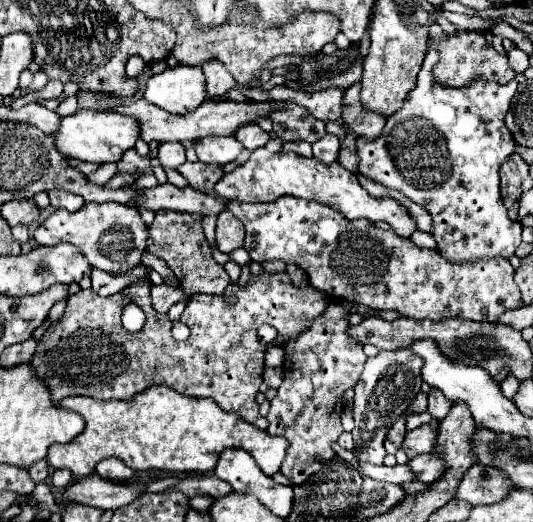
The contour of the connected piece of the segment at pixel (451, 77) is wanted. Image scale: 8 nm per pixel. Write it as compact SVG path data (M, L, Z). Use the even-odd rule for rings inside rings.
M457 29L455 35L451 35L445 43L441 43L439 51L441 51L441 61L435 65L433 75L441 85L447 85L447 87L461 87L461 85L469 83L475 77L481 77L485 81L499 81L501 85L505 85L505 83L513 81L515 75L517 75L509 67L507 55L497 53L491 45L485 43L483 35L477 35L473 31Z

